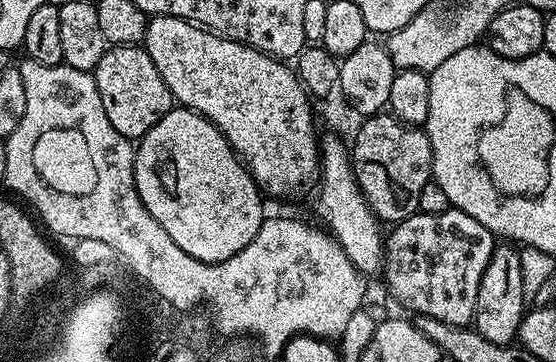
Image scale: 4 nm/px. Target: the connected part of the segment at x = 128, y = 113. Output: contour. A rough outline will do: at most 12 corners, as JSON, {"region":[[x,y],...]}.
{"region":[[107,47],[92,75],[108,122],[141,140],[175,107],[145,47]]}

